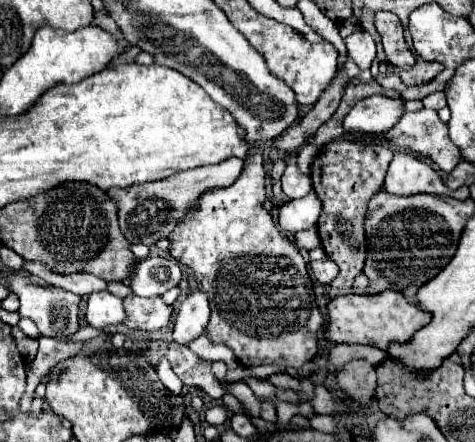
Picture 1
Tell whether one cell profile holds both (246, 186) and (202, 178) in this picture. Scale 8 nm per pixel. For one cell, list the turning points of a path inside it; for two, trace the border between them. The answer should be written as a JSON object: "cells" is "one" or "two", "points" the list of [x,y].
{"cells":"two","points":[[189,216],[195,212],[204,194],[209,193],[210,190],[226,189],[238,181],[245,166],[245,159]]}

